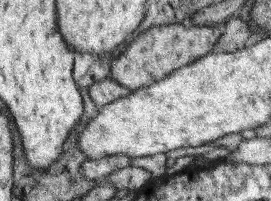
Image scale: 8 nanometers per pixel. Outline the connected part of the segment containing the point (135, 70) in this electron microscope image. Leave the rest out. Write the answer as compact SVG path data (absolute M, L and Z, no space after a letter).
M173 23L155 26L131 39L127 49L110 63L109 79L131 91L149 87L169 77L175 70L187 67L214 49L223 34L223 26L197 26L189 23Z

